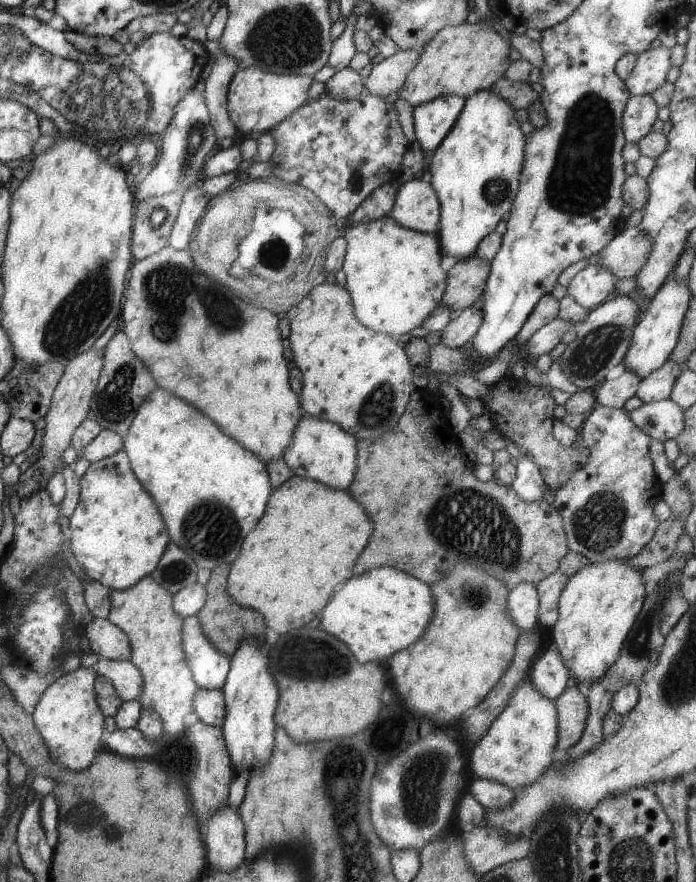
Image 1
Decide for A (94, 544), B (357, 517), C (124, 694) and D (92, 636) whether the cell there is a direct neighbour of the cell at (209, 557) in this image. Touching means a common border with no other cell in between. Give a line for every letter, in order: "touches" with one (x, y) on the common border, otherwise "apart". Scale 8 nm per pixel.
A: touches (147, 492)
B: touches (252, 528)
C: apart
D: apart

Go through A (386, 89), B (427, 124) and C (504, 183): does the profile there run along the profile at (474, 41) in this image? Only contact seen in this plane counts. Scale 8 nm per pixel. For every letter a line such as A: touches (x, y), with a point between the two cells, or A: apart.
A: touches (410, 69)
B: touches (439, 95)
C: touches (476, 91)

